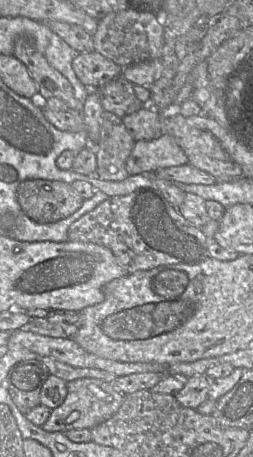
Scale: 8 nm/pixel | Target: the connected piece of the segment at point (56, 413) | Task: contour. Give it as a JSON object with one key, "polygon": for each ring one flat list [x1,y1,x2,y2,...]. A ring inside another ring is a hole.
{"polygon":[[81,378,67,382,67,396,64,402,51,410,49,418,41,426,47,432,66,432,74,429,92,429,111,418,121,407,124,395,115,391,112,384,100,379]]}

